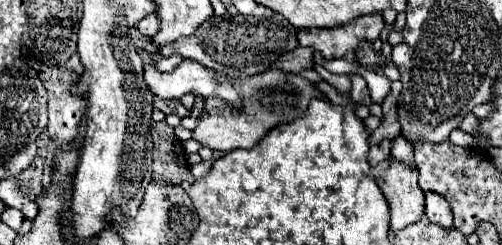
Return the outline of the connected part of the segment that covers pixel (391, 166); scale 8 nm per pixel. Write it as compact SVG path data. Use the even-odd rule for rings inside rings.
M387 157L373 167L373 177L391 209L391 229L403 229L419 221L425 213L425 193L417 183L417 167L413 163Z

